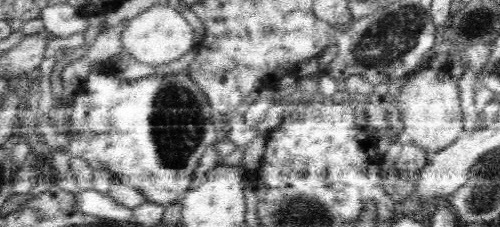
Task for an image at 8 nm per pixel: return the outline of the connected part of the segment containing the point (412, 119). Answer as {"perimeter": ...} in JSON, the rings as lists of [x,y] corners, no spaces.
{"perimeter":[[[433,65],[406,79],[409,82],[396,91],[396,105],[404,120],[404,135],[408,142],[419,145],[429,154],[437,153],[464,133],[458,79],[453,78],[449,72],[433,70]]]}

